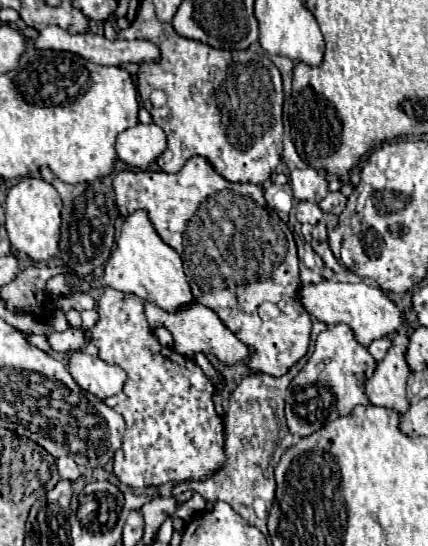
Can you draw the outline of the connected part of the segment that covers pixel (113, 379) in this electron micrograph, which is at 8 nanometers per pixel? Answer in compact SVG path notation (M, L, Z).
M74 352L68 360L68 368L80 388L100 400L118 394L126 380L126 372L120 366L106 364L98 356L88 356L86 352Z

